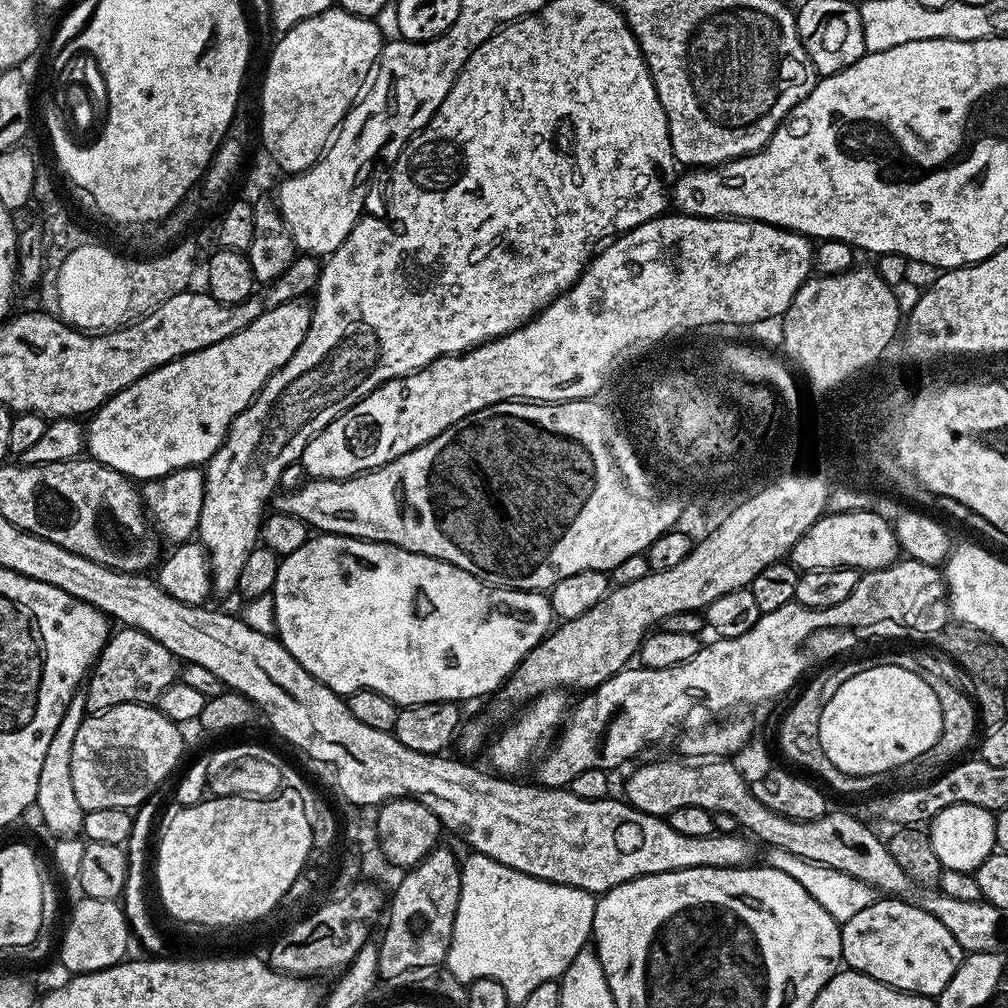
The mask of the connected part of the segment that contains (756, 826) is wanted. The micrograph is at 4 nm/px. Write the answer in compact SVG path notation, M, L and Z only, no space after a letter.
M708 758L703 762L680 760L656 760L653 764L634 769L624 784L623 795L627 803L646 814L661 818L667 818L674 810L682 810L682 806L702 806L702 810L713 814L730 814L737 818L741 829L749 837L755 838L761 845L768 844L769 849L781 848L786 850L786 854L850 874L850 878L858 878L879 891L884 890L883 893L888 896L904 896L911 890L908 872L894 861L883 837L880 838L858 817L848 812L829 810L817 820L786 818L770 810L770 806L758 802L752 793L751 783L743 780L731 759Z

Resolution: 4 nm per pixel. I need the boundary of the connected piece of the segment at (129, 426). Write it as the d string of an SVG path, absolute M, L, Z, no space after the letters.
M303 299L291 300L282 306L274 306L266 309L258 318L254 318L254 322L250 322L250 326L246 326L242 330L238 330L238 334L230 334L230 338L222 338L222 342L214 342L214 346L206 346L197 352L191 352L188 356L182 356L179 360L172 360L169 364L164 364L161 368L148 372L142 378L138 378L130 386L126 386L118 394L109 396L108 401L101 408L97 408L91 413L90 419L86 424L86 452L91 459L105 464L107 468L118 470L126 478L132 476L137 482L153 480L159 476L170 474L179 468L194 468L197 466L207 465L208 459L222 446L222 442L228 433L228 427L234 422L234 418L242 410L246 410L246 406L251 404L252 400L260 393L264 383L269 380L276 371L278 371L294 354L294 350L298 350L298 346L302 346L302 338L306 338L306 330L310 330L310 322L312 321L312 309Z

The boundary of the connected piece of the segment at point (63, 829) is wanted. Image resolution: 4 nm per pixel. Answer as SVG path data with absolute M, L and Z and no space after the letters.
M77 694L66 706L62 722L58 722L58 730L54 730L54 738L50 738L46 762L42 762L42 774L38 778L36 803L42 809L45 829L49 833L56 832L57 837L79 833L84 823L85 810L78 806L78 798L74 795L74 781L70 779L70 754L74 751L74 734L78 734L78 726L82 726L85 715L83 695Z

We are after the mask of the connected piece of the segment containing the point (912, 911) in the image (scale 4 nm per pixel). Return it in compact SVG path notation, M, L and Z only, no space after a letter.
M878 898L873 904L866 906L866 910L858 910L854 918L843 921L840 954L843 963L851 971L866 974L900 992L915 992L917 996L936 998L960 969L960 962L966 952L938 918L931 916L919 903L907 904L906 901L908 900L904 898Z

